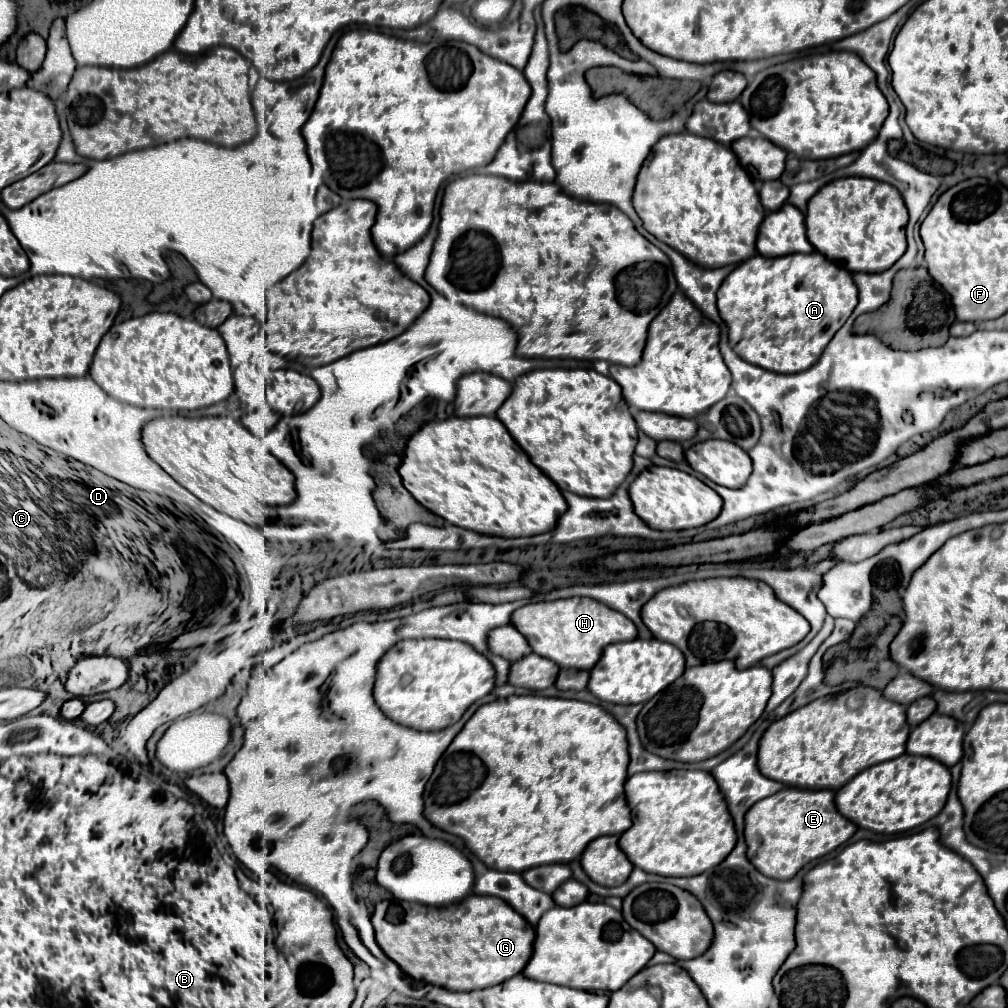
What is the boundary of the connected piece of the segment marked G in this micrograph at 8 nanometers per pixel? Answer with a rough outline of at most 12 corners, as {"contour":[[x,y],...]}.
{"contour":[[470,894],[448,908],[382,900],[378,946],[458,992],[520,974],[534,928]]}

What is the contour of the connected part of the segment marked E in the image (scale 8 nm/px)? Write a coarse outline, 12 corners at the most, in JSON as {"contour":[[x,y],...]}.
{"contour":[[782,788],[746,812],[746,854],[786,880],[856,826],[832,790]]}

